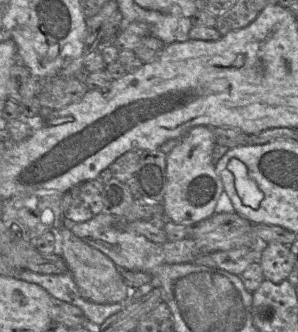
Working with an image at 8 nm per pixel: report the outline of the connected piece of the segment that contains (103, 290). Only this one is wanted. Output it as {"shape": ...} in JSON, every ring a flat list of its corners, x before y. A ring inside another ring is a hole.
{"shape":[[65,226,58,229,62,237,62,258,78,287,87,300,98,304,124,304,130,298,130,288,124,282,119,268,104,253,85,243]]}

